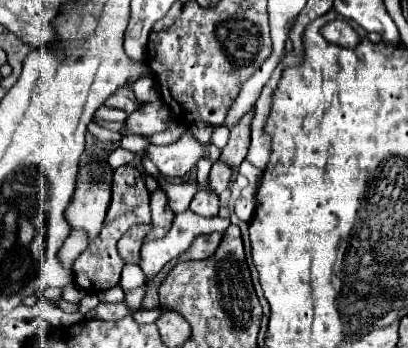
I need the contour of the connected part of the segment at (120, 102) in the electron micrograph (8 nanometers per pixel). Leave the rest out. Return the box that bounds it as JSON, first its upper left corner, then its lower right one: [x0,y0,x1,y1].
[105,87,141,115]

